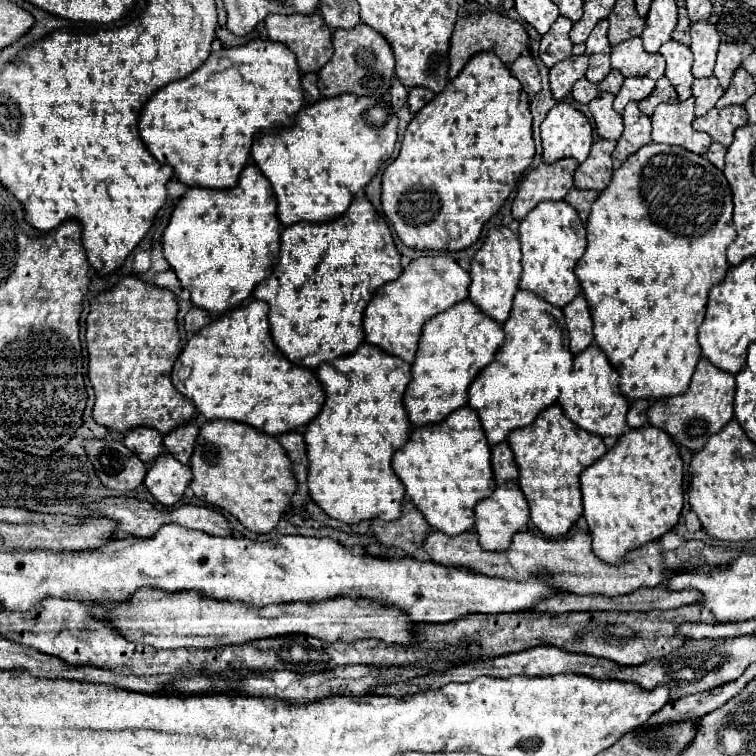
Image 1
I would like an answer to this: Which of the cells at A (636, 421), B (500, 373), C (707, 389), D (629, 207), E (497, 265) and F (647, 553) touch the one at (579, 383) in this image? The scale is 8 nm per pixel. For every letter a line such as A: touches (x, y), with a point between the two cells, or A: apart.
A: touches (626, 414)
B: touches (564, 377)
C: apart
D: touches (614, 369)
E: apart
F: apart

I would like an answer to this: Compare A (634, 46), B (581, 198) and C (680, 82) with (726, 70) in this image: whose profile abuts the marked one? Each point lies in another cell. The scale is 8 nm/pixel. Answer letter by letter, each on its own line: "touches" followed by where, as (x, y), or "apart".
A: apart
B: apart
C: apart

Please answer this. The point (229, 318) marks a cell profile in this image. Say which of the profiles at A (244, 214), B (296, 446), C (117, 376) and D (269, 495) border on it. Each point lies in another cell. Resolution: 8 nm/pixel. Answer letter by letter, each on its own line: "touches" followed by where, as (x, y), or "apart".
A: touches (229, 309)
B: touches (286, 431)
C: touches (177, 389)
D: touches (244, 423)

